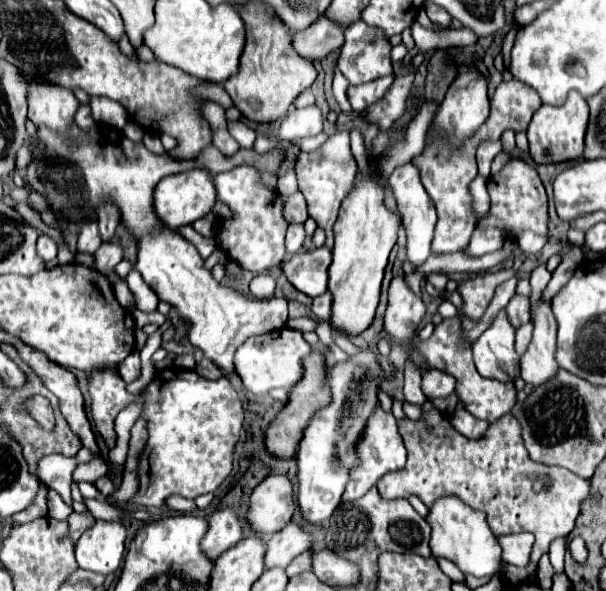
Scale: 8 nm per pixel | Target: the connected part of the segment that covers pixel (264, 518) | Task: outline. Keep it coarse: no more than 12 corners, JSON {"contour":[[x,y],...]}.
{"contour":[[273,472],[253,490],[247,518],[273,534],[291,520],[293,484]]}

